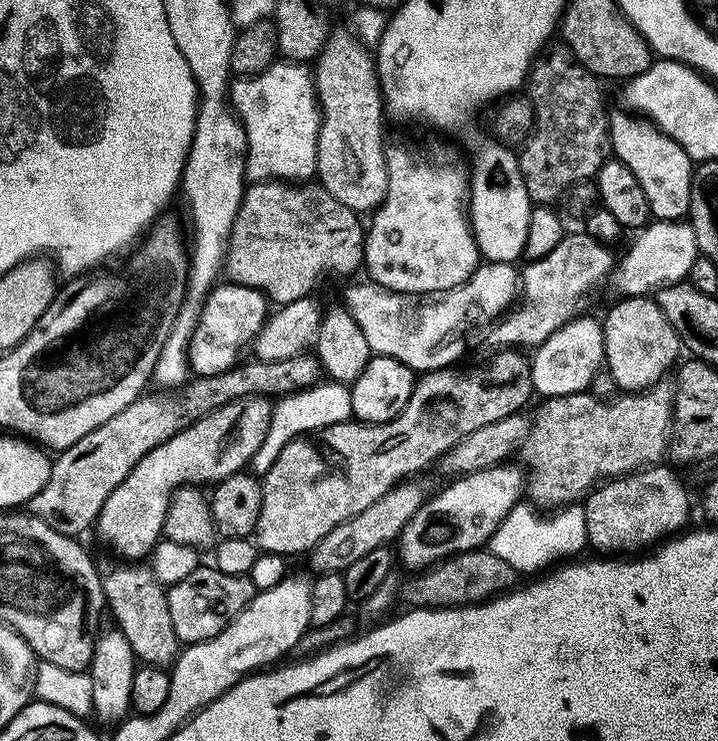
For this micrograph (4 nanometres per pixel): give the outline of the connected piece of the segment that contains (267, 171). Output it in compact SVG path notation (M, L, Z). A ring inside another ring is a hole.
M277 62L256 76L235 79L229 85L229 103L240 117L247 136L245 177L258 180L308 180L316 173L317 136L320 133L319 104L311 67L302 62Z

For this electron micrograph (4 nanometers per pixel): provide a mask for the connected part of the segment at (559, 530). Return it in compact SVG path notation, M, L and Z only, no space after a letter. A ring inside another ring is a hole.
M521 502L508 511L508 516L496 527L496 533L490 541L490 550L498 559L508 564L509 569L517 568L520 572L532 572L548 568L544 560L551 565L561 558L568 558L571 552L580 552L588 544L588 531L584 509L580 506L564 506L552 516L539 516L535 507L527 508L527 503Z

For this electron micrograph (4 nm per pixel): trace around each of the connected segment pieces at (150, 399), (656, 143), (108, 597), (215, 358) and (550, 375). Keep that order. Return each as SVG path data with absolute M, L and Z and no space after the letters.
M145 394L136 400L122 414L114 414L110 422L98 426L98 430L90 430L86 438L78 438L74 446L63 449L58 458L51 461L49 480L44 488L26 504L27 511L50 522L62 534L73 538L83 537L88 527L97 523L97 517L112 491L134 470L135 464L156 444L164 443L178 431L177 425L172 425L172 408L160 396Z
M613 115L610 120L611 151L634 174L645 192L651 215L660 222L680 222L688 214L694 161L687 150L657 125L635 115Z
M123 564L113 571L105 571L101 577L107 609L112 610L115 625L128 640L136 659L141 663L169 667L179 655L180 641L171 621L167 591L149 565Z
M231 282L217 283L198 309L196 327L188 346L191 371L196 374L221 375L237 367L241 359L240 351L259 337L269 315L270 301L256 288Z
M584 318L571 320L559 331L547 336L530 356L532 386L544 398L568 396L587 391L598 368L605 363L603 327L599 324L587 324Z

